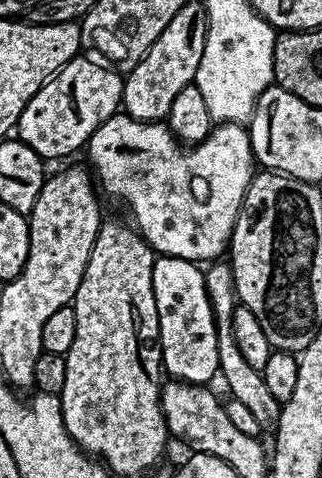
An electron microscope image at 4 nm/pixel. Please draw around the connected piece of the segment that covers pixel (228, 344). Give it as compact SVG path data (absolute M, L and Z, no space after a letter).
M214 263L205 270L206 290L208 299L212 303L214 322L216 323L216 351L218 352L218 372L221 380L226 380L230 388L229 396L235 401L244 403L248 411L252 411L256 423L260 423L263 430L270 431L277 426L278 416L282 410L282 402L268 391L268 383L264 383L260 370L248 367L244 355L240 355L240 347L236 347L236 337L232 335L232 315L236 308L236 294L234 292L234 276L229 264Z

